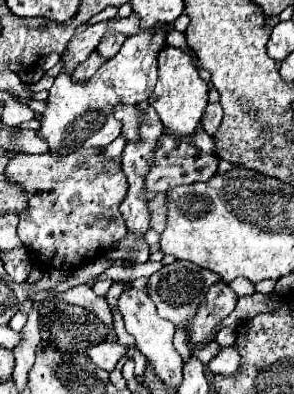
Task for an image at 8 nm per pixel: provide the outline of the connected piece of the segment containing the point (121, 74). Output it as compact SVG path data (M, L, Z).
M154 28L152 32L138 32L122 44L120 52L110 58L94 76L84 84L72 82L70 74L60 72L50 88L48 106L42 114L40 136L48 140L54 154L70 154L76 148L100 148L120 136L122 124L112 120L112 108L118 102L138 104L148 100L158 78L158 52L166 46L166 36L172 28Z

